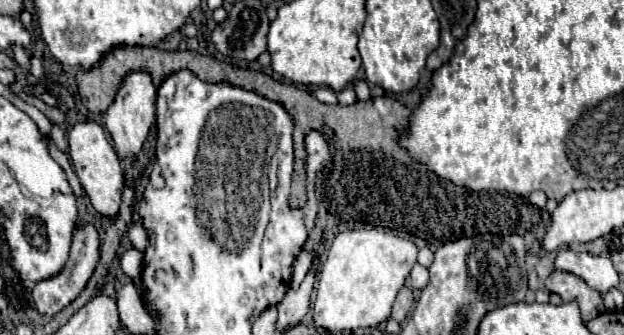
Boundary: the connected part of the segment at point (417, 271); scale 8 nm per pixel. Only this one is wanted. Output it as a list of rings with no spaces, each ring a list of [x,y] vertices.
[[[416,263],[416,265],[412,267],[412,271],[410,271],[410,283],[412,283],[412,287],[416,287],[416,289],[426,287],[426,283],[428,283],[428,269]]]

